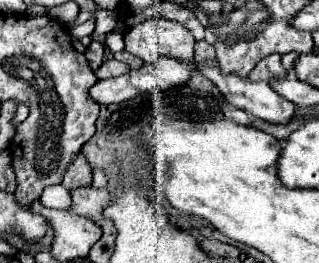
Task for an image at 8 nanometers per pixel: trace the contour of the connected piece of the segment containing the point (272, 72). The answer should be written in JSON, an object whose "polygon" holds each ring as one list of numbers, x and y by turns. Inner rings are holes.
{"polygon":[[270,54,256,64,256,68,250,72,248,80,250,82,258,82,258,80,270,82,270,80,276,80,276,78,286,78,286,76,288,76,288,72,280,64,280,54]]}

